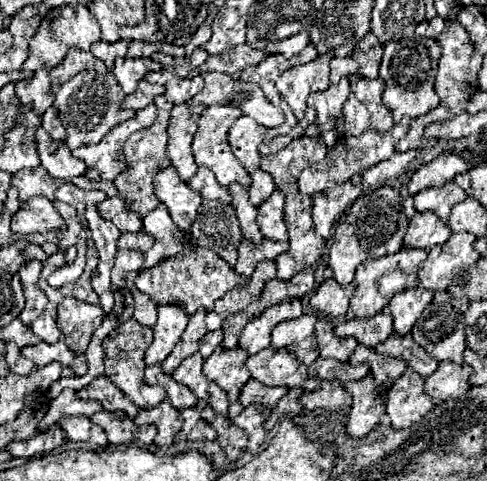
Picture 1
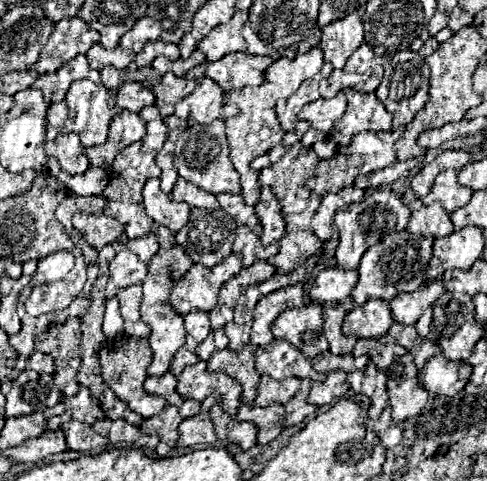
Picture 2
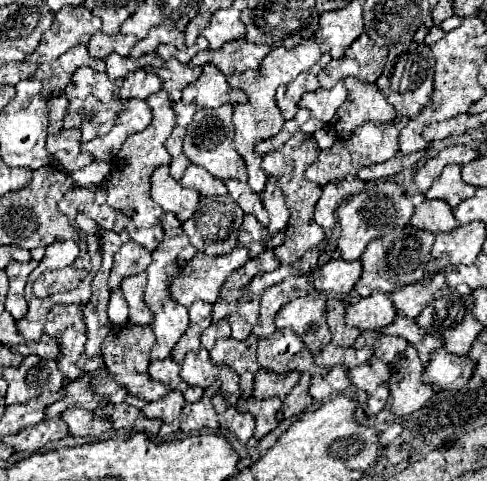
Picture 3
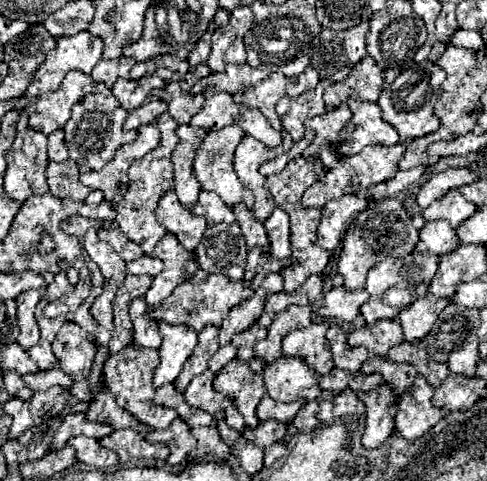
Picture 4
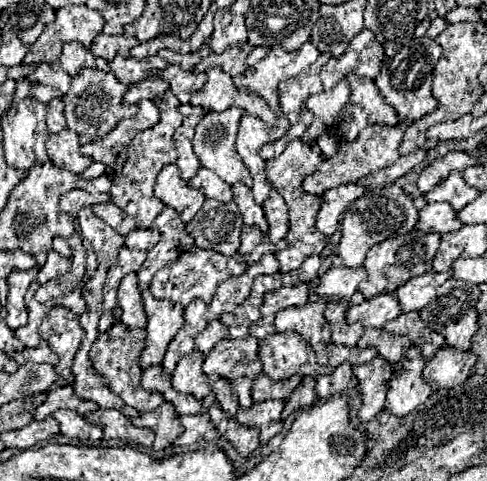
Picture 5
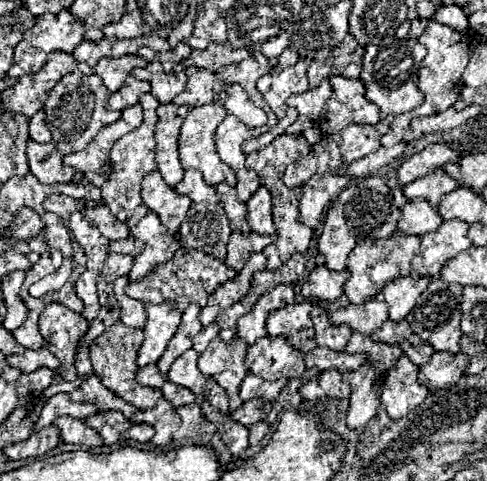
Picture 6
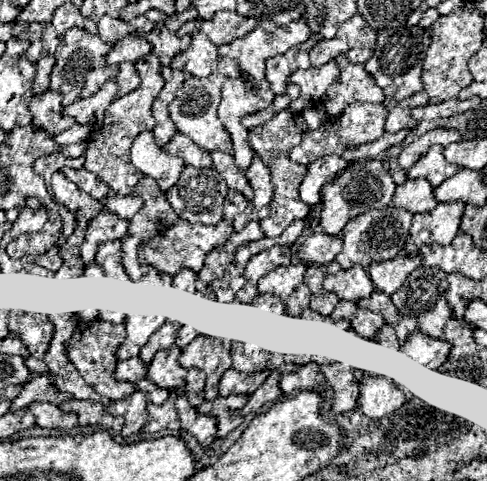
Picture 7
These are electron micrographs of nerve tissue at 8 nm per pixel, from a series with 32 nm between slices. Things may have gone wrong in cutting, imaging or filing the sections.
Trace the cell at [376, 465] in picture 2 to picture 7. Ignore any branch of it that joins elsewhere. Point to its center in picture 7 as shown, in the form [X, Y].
[288, 441]

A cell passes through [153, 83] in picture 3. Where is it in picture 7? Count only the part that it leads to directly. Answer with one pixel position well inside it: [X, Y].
[133, 48]

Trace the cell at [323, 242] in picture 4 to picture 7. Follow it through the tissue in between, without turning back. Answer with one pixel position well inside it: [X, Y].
[317, 178]

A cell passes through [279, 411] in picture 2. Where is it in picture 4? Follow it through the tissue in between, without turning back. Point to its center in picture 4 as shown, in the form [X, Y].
[268, 436]

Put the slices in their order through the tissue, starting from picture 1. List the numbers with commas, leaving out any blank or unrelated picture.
1, 6, 4, 5, 7, 3, 2

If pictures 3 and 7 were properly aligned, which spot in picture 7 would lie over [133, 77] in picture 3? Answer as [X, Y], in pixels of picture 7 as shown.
[123, 40]

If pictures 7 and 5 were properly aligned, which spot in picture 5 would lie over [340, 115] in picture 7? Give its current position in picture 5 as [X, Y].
[354, 139]

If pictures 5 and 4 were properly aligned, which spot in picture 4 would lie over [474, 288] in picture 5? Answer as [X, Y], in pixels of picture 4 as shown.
[475, 313]

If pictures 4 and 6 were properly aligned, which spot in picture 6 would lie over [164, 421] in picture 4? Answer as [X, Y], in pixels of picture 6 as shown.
[150, 400]

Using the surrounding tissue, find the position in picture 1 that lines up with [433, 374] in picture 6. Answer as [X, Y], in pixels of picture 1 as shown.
[439, 383]

